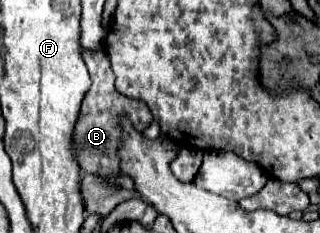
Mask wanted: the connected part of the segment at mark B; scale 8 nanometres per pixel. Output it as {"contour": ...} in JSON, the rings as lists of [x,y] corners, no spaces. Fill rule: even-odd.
{"contour":[[[83,50],[83,60],[89,68],[91,88],[85,94],[85,100],[81,106],[81,116],[79,116],[79,122],[75,126],[75,134],[73,134],[75,136],[77,162],[81,166],[81,174],[99,174],[99,176],[105,176],[109,180],[115,180],[115,176],[119,174],[117,150],[121,144],[121,128],[117,124],[117,116],[119,114],[129,116],[135,130],[145,130],[153,122],[153,118],[151,118],[151,112],[145,106],[145,102],[127,98],[127,96],[117,92],[115,74],[111,70],[109,56],[103,50],[99,50],[99,52]]]}

